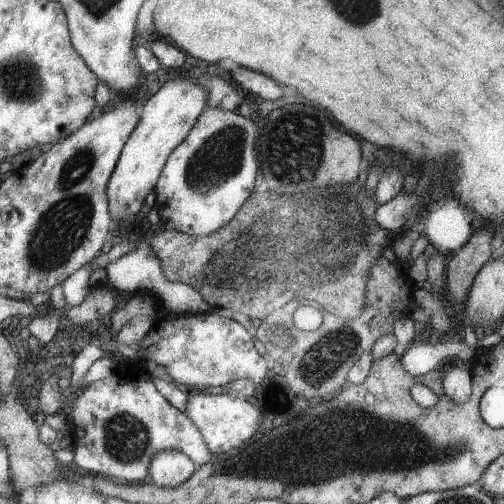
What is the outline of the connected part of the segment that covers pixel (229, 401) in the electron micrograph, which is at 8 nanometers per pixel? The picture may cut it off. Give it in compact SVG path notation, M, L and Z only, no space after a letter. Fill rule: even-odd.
M199 391L195 396L190 395L186 402L185 414L200 429L206 445L214 455L239 448L247 438L253 436L261 422L261 414L253 404L245 402L245 399L231 398L228 393L213 395Z

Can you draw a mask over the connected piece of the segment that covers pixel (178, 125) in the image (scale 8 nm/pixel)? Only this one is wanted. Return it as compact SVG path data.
M178 79L165 81L157 92L145 102L139 122L133 127L132 134L128 136L123 150L120 151L120 158L117 159L116 166L113 167L112 174L109 175L107 186L105 187L109 216L123 230L125 224L129 224L137 216L137 212L139 212L139 208L143 204L143 198L147 194L151 194L151 188L155 188L155 180L160 176L168 156L179 144L184 142L188 132L195 126L196 120L206 107L207 96L208 93L201 84L196 85L190 79Z

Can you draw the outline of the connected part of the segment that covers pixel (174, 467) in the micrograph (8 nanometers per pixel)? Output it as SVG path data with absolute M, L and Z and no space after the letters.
M161 449L148 464L147 480L163 488L173 488L185 482L197 465L177 449Z

